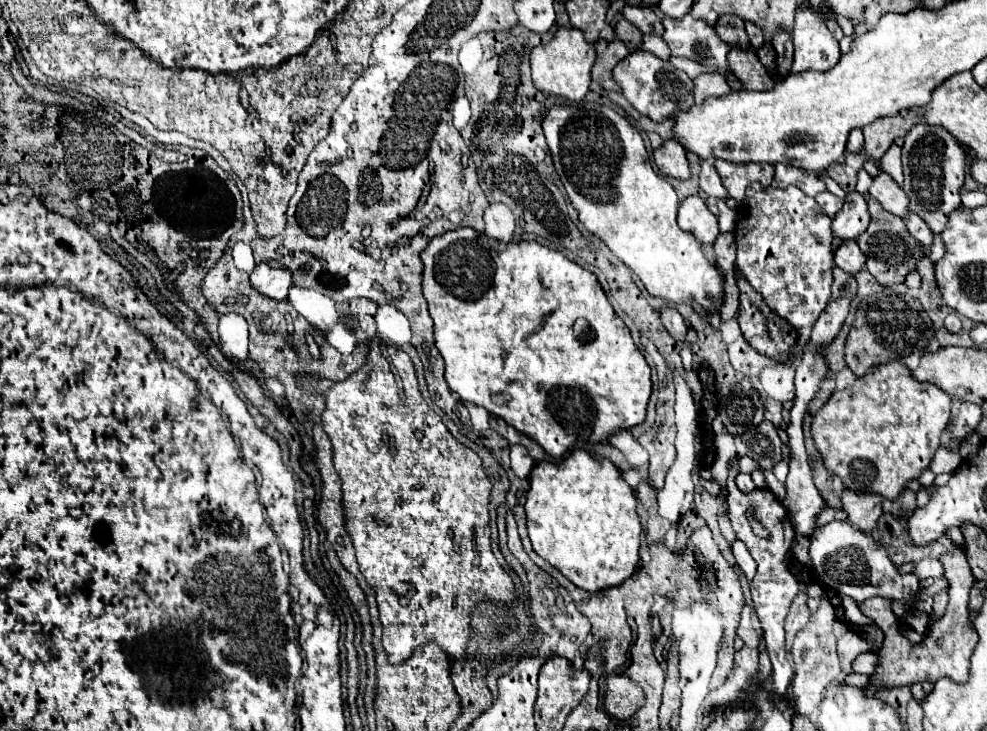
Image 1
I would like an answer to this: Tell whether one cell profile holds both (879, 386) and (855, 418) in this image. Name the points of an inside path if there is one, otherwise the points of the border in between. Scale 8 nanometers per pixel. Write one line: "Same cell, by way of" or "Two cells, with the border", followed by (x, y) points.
Same cell, by way of (860, 395)

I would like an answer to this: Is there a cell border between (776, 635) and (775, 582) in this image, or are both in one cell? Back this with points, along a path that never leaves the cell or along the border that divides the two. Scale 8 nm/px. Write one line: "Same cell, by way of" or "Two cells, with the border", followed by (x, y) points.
Same cell, by way of (770, 609)

